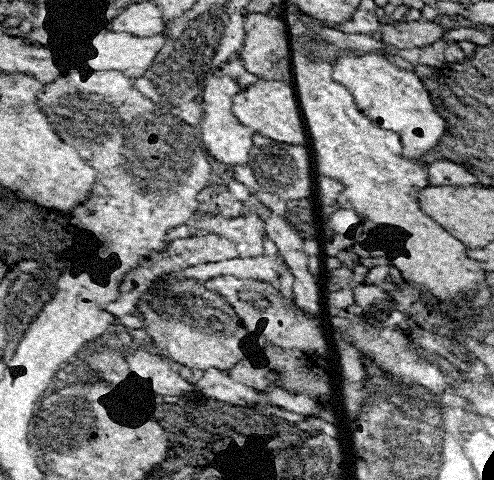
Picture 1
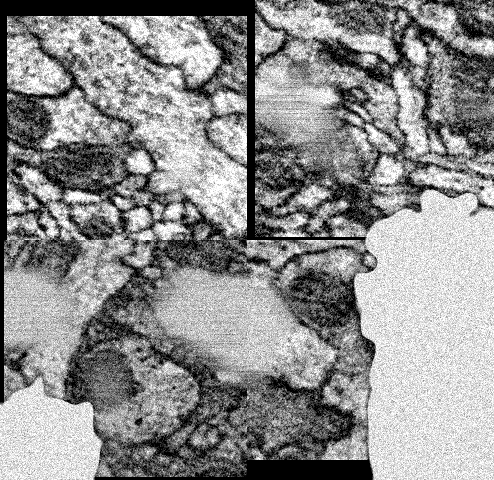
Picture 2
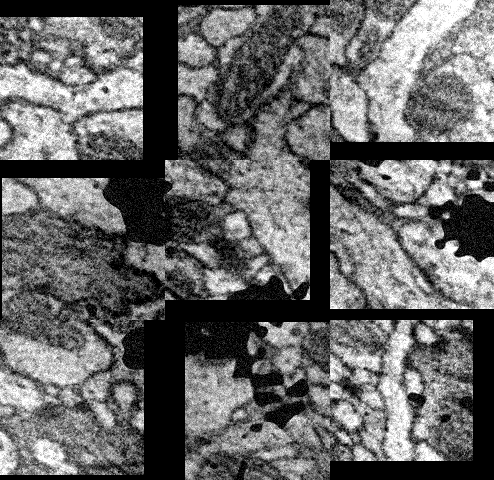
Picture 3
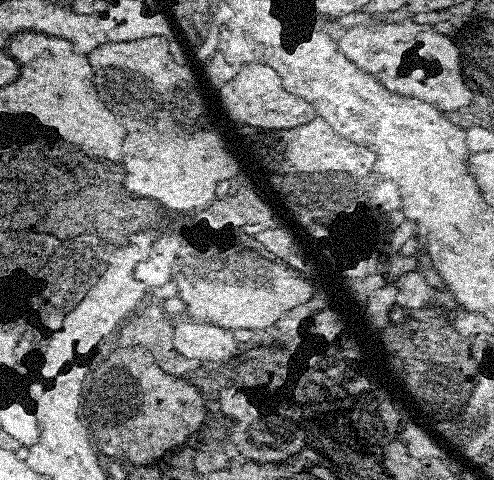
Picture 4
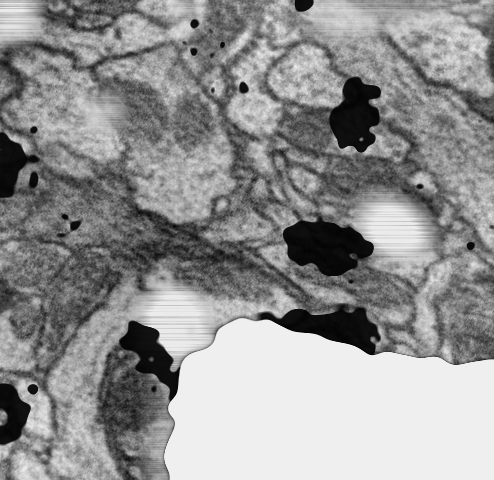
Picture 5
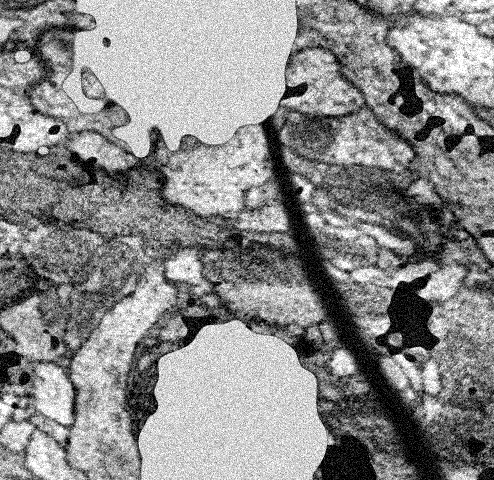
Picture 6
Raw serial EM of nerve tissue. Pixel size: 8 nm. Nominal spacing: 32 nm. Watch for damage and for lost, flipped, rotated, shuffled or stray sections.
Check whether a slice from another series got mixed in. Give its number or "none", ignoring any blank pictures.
none

